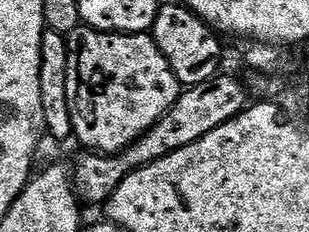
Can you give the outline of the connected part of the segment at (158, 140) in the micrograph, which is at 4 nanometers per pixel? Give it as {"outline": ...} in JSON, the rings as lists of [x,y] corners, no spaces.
{"outline":[[[227,72],[215,74],[210,80],[202,80],[202,84],[197,86],[187,87],[181,93],[179,100],[137,142],[132,143],[119,154],[88,152],[83,155],[85,157],[83,201],[107,203],[108,197],[116,191],[118,184],[122,184],[127,174],[133,174],[138,168],[170,152],[178,152],[178,148],[202,140],[202,136],[214,132],[214,128],[231,122],[239,116],[249,102],[250,91],[247,85]]]}

